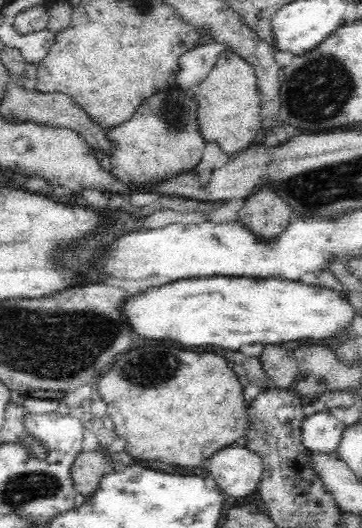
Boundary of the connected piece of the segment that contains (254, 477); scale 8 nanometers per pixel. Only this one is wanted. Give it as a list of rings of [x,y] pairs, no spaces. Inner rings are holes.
[[[238,445],[216,451],[206,465],[217,488],[231,497],[247,497],[255,493],[265,468],[255,452]]]

